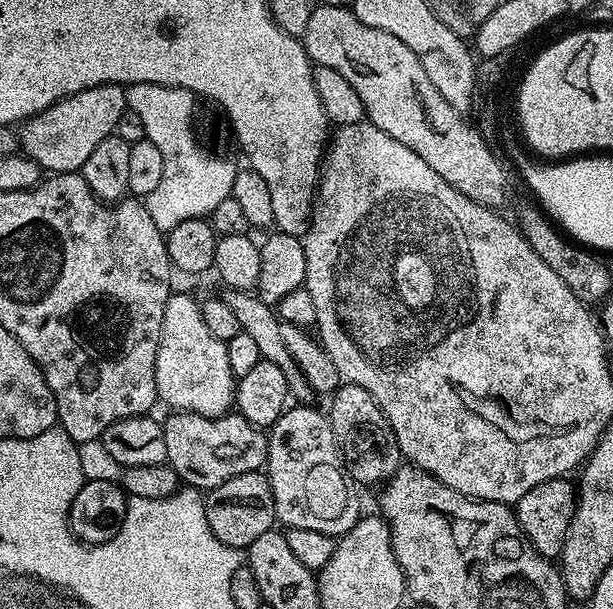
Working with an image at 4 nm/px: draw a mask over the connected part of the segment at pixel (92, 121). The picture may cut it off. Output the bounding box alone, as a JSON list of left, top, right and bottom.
[20,85,127,174]

